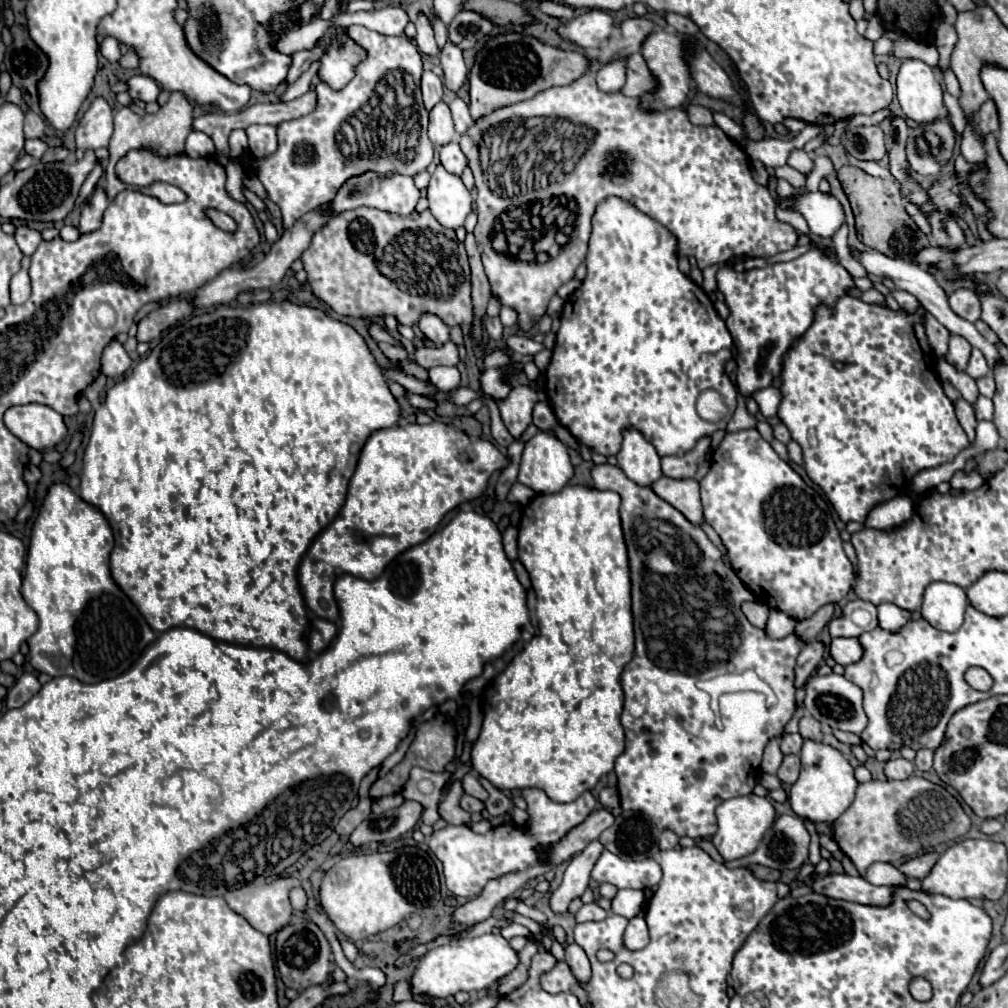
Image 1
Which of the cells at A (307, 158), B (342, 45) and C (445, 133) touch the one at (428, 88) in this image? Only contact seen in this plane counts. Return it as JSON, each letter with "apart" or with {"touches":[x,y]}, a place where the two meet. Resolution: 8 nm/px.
{"A":{"touches":[421,93]},"B":"apart","C":{"touches":[435,105]}}

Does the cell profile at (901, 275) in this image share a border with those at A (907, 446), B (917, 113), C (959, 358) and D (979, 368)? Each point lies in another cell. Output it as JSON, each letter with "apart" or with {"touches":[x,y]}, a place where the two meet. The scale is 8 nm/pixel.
{"A":{"touches":[923,307]},"B":"apart","C":{"touches":[964,338]},"D":{"touches":[983,357]}}

